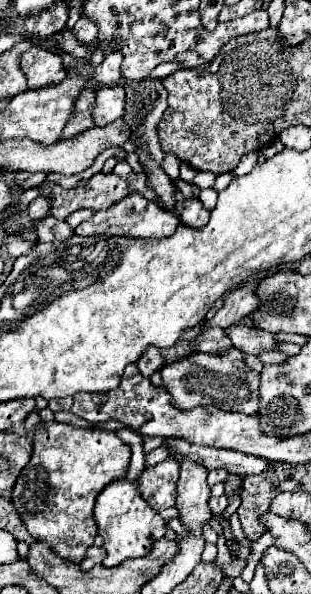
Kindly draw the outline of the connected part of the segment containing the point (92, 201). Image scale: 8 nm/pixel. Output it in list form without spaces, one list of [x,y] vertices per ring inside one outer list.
[[[131,172],[131,174],[127,174],[125,178],[121,178],[121,176],[115,176],[115,174],[97,174],[97,176],[93,176],[91,180],[87,180],[85,184],[81,184],[79,188],[75,188],[75,190],[65,190],[65,188],[61,188],[59,184],[55,184],[53,186],[53,192],[51,192],[51,216],[55,216],[57,220],[65,220],[69,214],[73,214],[75,210],[81,210],[81,208],[93,208],[93,210],[107,210],[109,206],[113,206],[113,204],[117,204],[119,200],[123,200],[125,196],[129,196],[129,194],[133,194],[133,192],[139,192],[139,194],[143,194],[145,198],[149,198],[149,200],[159,200],[157,196],[155,196],[155,192],[147,186],[147,178],[145,178],[145,174],[135,174],[135,172]]]

